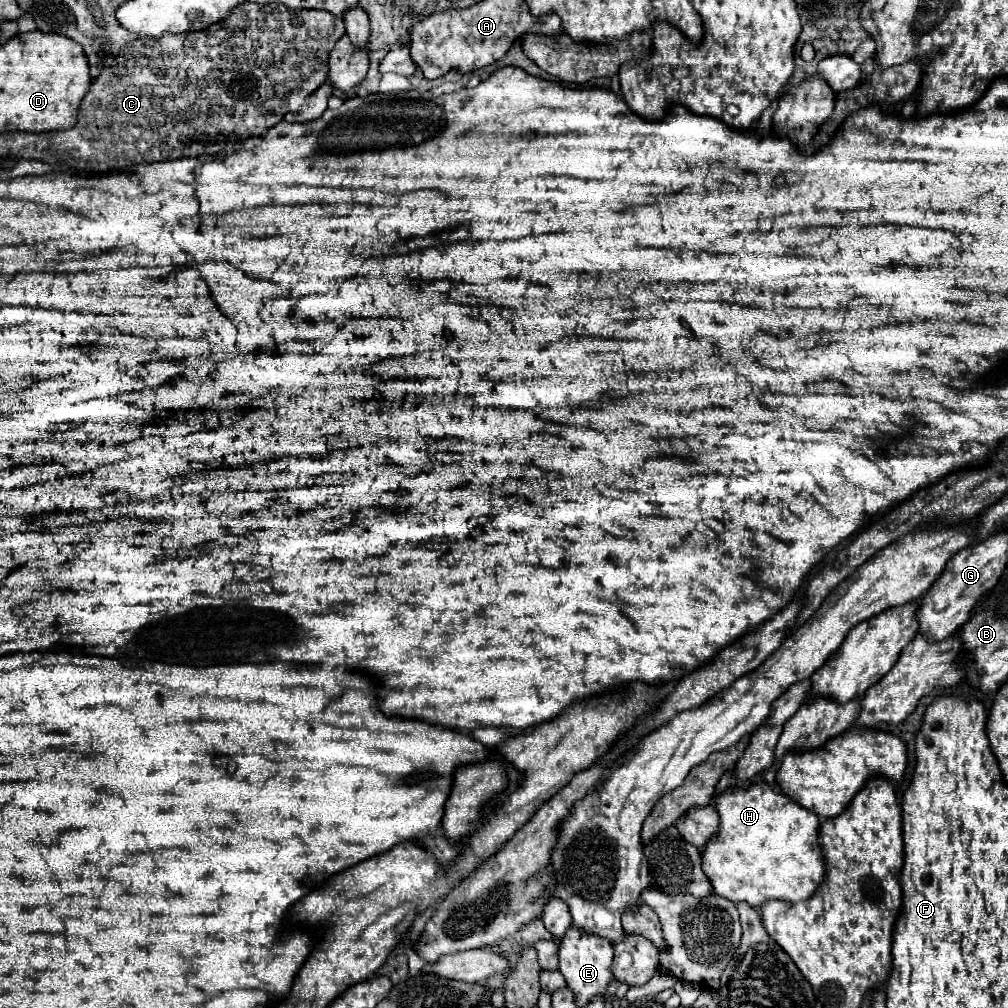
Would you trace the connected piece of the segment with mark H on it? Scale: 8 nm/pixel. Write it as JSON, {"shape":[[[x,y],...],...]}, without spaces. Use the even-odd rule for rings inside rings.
{"shape":[[[754,783],[748,789],[730,789],[714,799],[714,807],[720,815],[720,829],[702,849],[702,869],[708,875],[714,893],[740,903],[746,901],[752,907],[762,907],[770,899],[780,899],[788,903],[806,901],[814,895],[826,875],[826,863],[822,847],[818,841],[820,821],[818,817],[788,799],[788,795],[766,783]]]}

